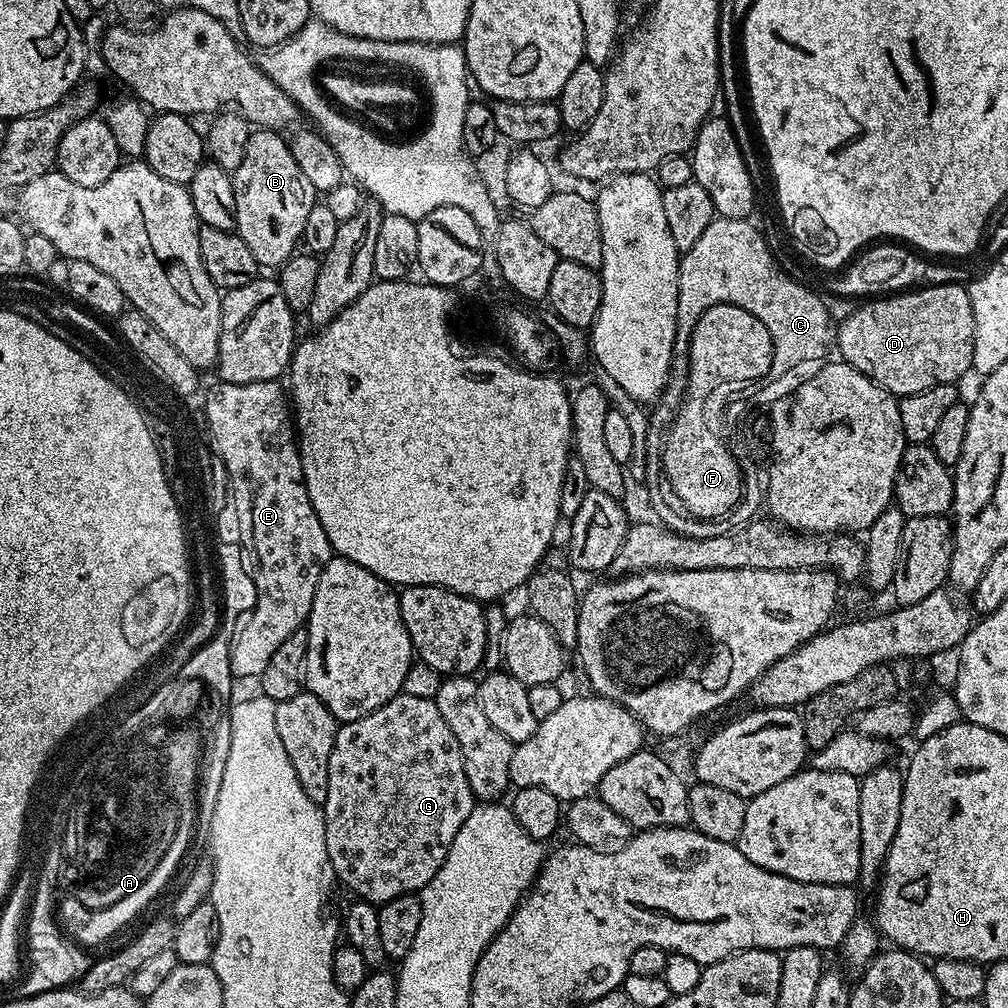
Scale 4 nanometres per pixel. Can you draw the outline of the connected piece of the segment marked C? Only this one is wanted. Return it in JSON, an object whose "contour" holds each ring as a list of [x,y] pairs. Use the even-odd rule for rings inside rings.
{"contour":[[[726,217],[712,220],[702,238],[698,238],[698,242],[681,255],[674,354],[682,356],[687,353],[688,341],[691,341],[696,324],[705,312],[724,306],[720,304],[729,304],[729,309],[741,308],[754,314],[754,318],[770,330],[771,375],[784,376],[799,364],[808,364],[811,360],[823,361],[823,356],[831,348],[833,351],[834,320],[832,324],[827,306],[806,285],[791,280],[776,265],[763,234],[752,223],[751,219]]]}

